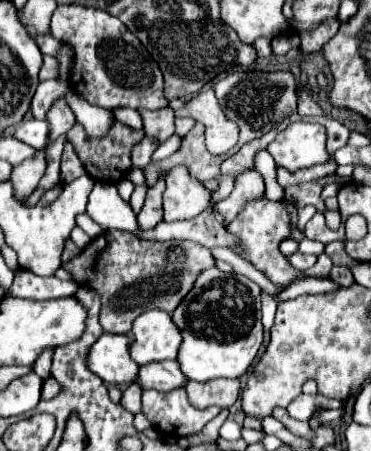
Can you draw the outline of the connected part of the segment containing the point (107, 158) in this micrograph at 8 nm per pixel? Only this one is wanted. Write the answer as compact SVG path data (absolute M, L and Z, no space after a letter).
M113 119L113 125L111 129L107 131L105 137L89 137L83 129L81 123L75 123L73 129L67 133L67 139L75 145L81 161L85 163L85 169L87 173L93 177L93 179L99 179L99 181L105 181L105 183L115 183L119 181L121 177L125 177L125 173L129 171L131 167L131 159L129 159L129 153L131 153L131 147L141 139L141 133L137 135L135 129L119 123Z

